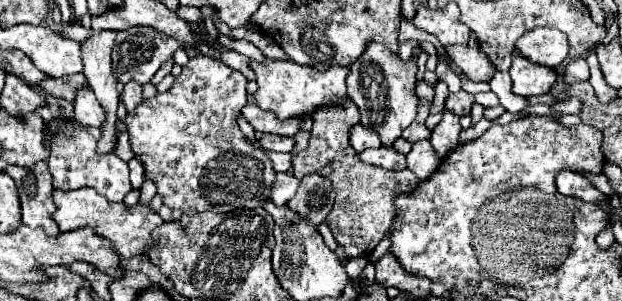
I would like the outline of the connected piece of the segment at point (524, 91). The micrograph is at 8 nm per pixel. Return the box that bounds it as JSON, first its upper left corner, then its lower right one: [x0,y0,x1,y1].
[508,53,558,97]

